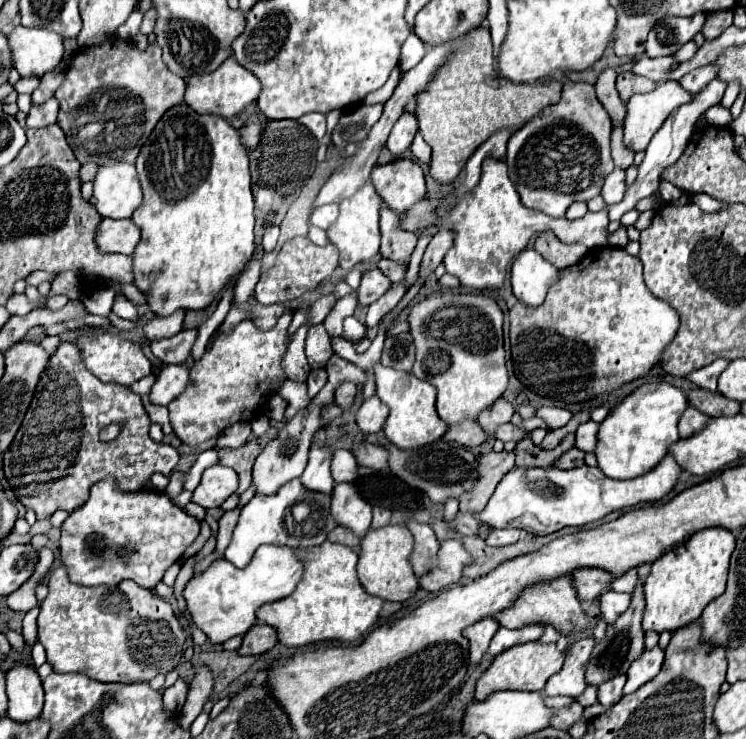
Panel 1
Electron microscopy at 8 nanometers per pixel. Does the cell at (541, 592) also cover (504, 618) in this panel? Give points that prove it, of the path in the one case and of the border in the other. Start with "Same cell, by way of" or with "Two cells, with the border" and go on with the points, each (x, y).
Same cell, by way of (530, 615)

